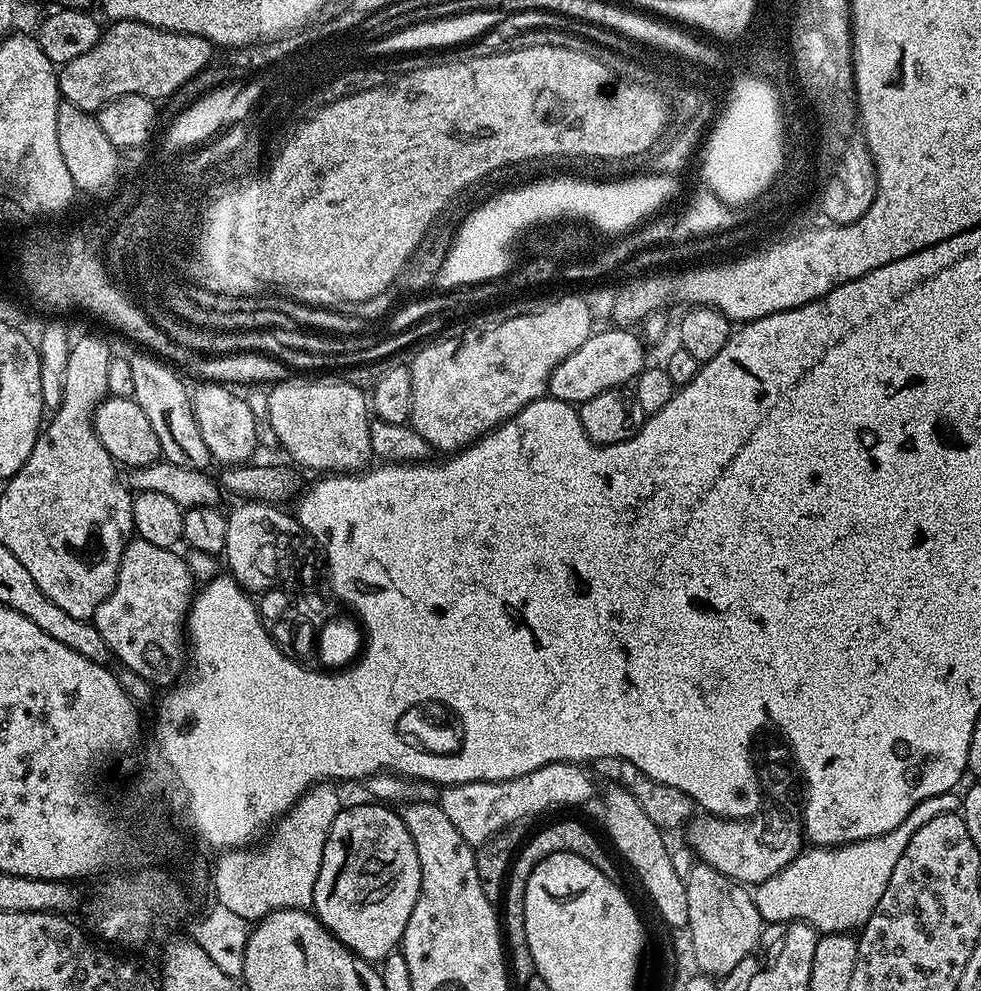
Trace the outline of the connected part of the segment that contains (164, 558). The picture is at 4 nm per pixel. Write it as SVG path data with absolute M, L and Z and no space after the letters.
M129 539L124 545L114 590L98 606L94 617L98 634L102 634L109 653L113 657L117 656L134 675L141 676L152 684L164 684L163 686L177 683L186 668L186 621L194 587L192 588L192 572L178 553L179 551L170 548L154 546L154 542Z

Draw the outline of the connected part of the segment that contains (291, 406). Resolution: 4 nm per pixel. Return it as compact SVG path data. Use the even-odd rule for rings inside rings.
M336 376L289 378L266 392L267 427L275 434L276 444L284 447L301 469L313 468L316 474L355 474L373 459L369 397L358 386L350 386L348 379Z

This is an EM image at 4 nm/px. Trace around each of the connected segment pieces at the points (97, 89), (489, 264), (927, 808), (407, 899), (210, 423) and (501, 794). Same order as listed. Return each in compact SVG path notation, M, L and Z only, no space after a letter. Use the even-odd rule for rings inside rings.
M118 20L109 23L101 31L100 40L90 46L86 54L78 54L78 58L59 69L60 95L67 103L78 106L78 110L93 114L99 112L102 105L126 94L138 94L150 101L161 102L160 100L166 99L167 96L168 99L175 97L184 85L189 84L197 74L209 67L213 63L212 52L214 45L206 38L162 30L137 20Z
M652 172L656 174L644 174L642 176L632 176L622 180L586 180L574 176L550 176L540 178L502 192L497 191L483 202L477 203L462 219L460 225L450 243L448 252L438 270L434 282L442 288L452 291L470 287L474 284L489 282L501 279L513 267L512 250L520 233L540 224L550 222L576 222L582 220L588 222L606 236L619 236L634 230L646 220L661 213L670 202L676 202L680 197L677 187L681 184L681 179L673 173Z
M959 791L934 794L934 798L918 802L918 806L914 806L914 810L906 814L906 822L902 822L902 826L894 826L890 834L882 834L878 838L866 838L853 844L841 844L839 848L812 846L809 847L809 852L808 849L801 851L800 855L794 857L781 872L766 878L766 882L755 885L754 895L758 914L768 924L787 924L789 920L801 920L804 924L811 924L820 934L851 933L853 930L863 929L876 911L878 902L890 882L890 874L894 874L894 865L898 863L898 858L902 858L902 850L906 850L906 842L910 842L910 838L914 838L914 834L922 830L922 826L926 826L926 822L932 818L947 812L959 813L961 808L962 796Z
M380 802L341 807L330 826L318 882L314 882L311 911L355 956L369 962L382 962L401 947L404 927L410 922L414 902L420 897L420 863L414 838L402 822L399 811Z
M197 383L191 389L192 409L198 422L198 430L202 430L202 438L210 450L213 461L220 466L240 466L253 459L252 451L258 444L256 424L258 417L252 413L247 399L239 396L239 391L233 390L227 384Z
M547 764L522 778L510 778L490 782L466 782L449 784L439 796L440 809L454 822L454 827L466 842L473 846L485 844L503 828L527 821L527 816L536 816L547 808L576 808L584 804L596 792L596 784L578 764Z

